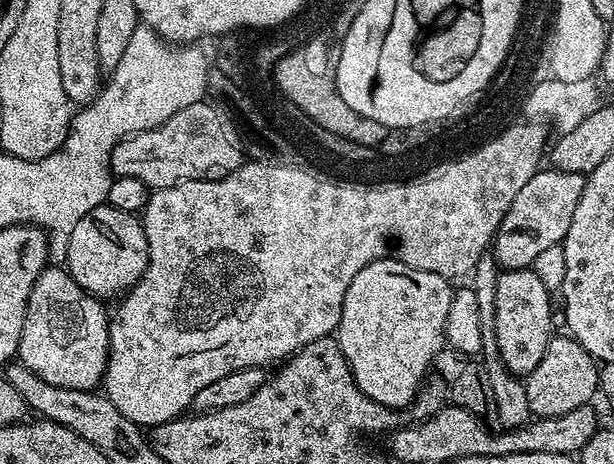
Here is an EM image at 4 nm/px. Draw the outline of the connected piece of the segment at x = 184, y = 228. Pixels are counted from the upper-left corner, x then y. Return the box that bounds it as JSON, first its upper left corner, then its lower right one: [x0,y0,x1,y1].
[103,126,546,428]

